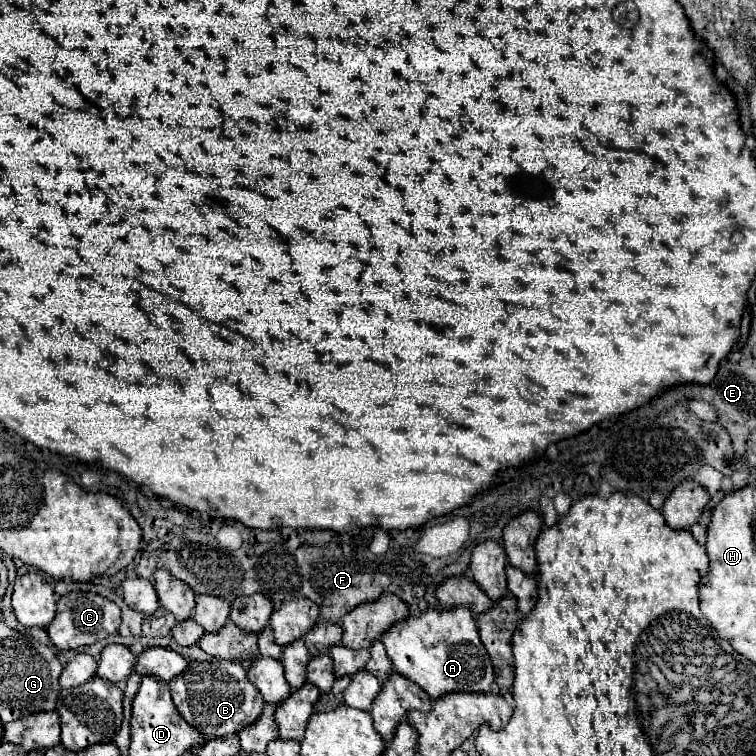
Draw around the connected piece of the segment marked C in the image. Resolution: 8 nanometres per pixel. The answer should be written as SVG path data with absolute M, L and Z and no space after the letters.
M76 590L58 598L56 618L52 620L52 626L48 626L46 632L56 648L76 650L82 646L90 646L98 640L104 640L106 636L118 632L118 626L120 626L120 608L112 600L94 592Z

